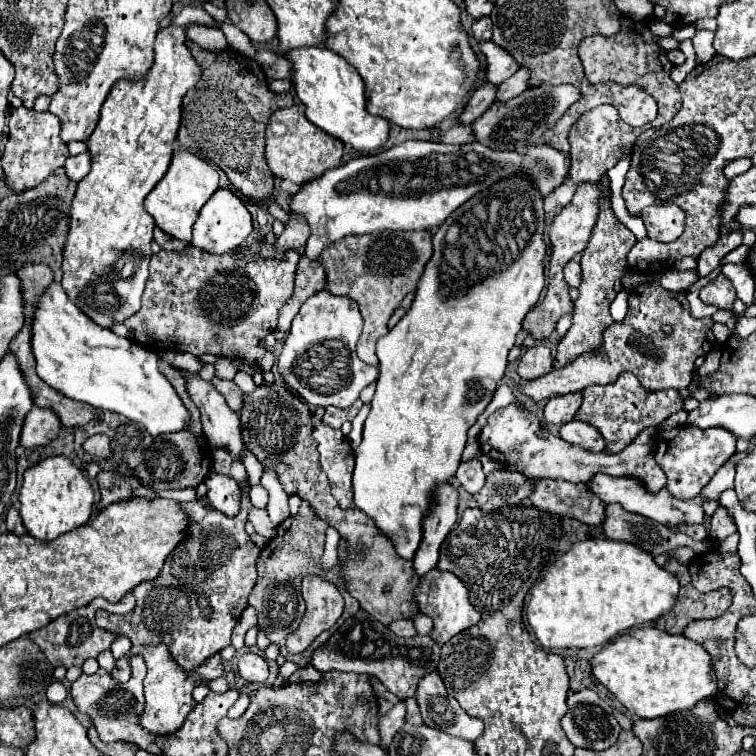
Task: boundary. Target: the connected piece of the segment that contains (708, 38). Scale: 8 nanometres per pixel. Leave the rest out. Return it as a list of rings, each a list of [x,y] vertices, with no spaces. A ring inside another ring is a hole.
[[[697,30],[691,40],[693,40],[693,46],[695,46],[697,64],[709,62],[717,54],[715,46],[713,46],[713,32],[711,30]]]

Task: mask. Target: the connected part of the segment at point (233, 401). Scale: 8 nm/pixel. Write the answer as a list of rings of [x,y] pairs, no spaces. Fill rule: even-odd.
[[[213,378],[211,380],[215,384],[215,388],[225,396],[227,404],[239,414],[243,410],[243,392],[241,388],[233,382],[233,380],[219,380],[219,378]]]

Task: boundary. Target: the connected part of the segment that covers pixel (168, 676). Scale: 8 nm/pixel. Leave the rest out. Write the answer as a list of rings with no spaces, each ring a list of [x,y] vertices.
[[[157,644],[153,646],[133,646],[127,656],[117,660],[117,666],[113,668],[113,676],[117,682],[127,682],[131,676],[131,666],[129,666],[129,658],[141,654],[147,662],[147,676],[145,676],[145,710],[141,716],[141,726],[149,732],[155,734],[171,734],[175,730],[179,730],[179,726],[185,722],[187,712],[197,704],[191,696],[193,688],[211,682],[215,676],[225,676],[223,670],[223,658],[219,654],[211,656],[209,660],[205,660],[199,668],[195,668],[193,672],[185,672],[177,666],[177,662],[171,658],[169,648],[165,644]]]

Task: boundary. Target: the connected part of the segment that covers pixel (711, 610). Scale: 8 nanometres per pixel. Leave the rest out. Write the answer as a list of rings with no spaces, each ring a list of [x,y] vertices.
[[[669,560],[665,564],[665,570],[677,574],[677,578],[681,582],[681,592],[677,598],[677,608],[673,608],[673,612],[669,612],[669,616],[661,616],[661,620],[655,622],[655,626],[659,630],[665,630],[669,634],[683,634],[691,622],[719,618],[721,614],[725,614],[729,610],[731,598],[733,598],[729,588],[701,594],[693,588],[691,576],[689,576],[689,570],[685,564],[681,564],[677,560]]]

